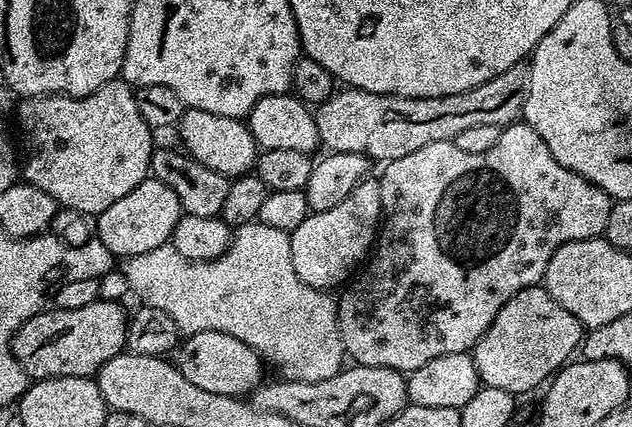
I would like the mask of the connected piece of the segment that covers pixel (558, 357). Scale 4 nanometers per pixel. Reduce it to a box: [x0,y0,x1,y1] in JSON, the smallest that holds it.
[472,286,584,397]

